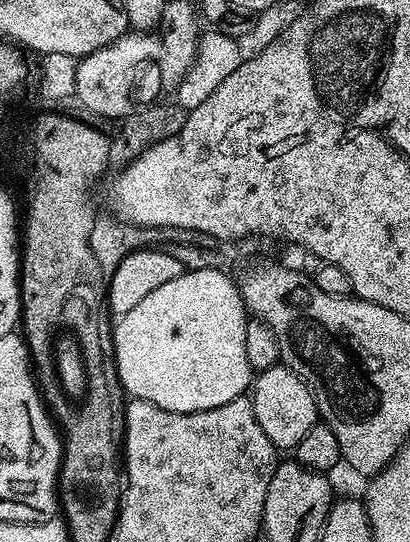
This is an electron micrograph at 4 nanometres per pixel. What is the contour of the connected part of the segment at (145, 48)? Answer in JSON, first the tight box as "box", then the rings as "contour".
{"box":[75,31,160,119],"contour":[[[129,31],[114,43],[79,58],[75,100],[85,109],[98,111],[98,115],[117,119],[128,117],[134,110],[130,86],[132,77],[136,77],[136,69],[140,69],[148,57],[160,57],[156,36],[152,31]]]}

